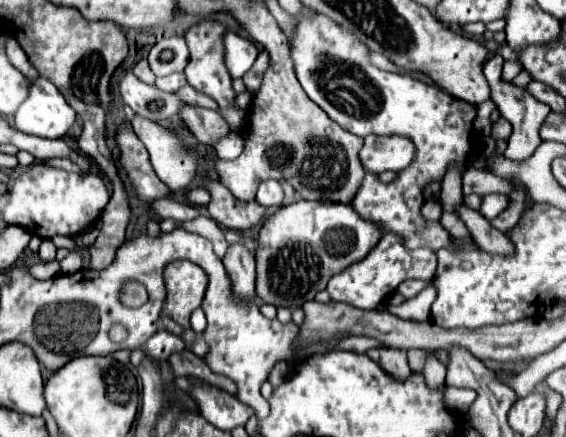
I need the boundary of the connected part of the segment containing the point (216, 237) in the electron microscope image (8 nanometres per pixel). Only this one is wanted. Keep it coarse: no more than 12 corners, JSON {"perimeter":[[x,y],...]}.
{"perimeter":[[199,216],[183,222],[185,230],[209,238],[223,258],[227,240],[215,220]]}

